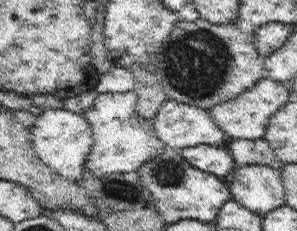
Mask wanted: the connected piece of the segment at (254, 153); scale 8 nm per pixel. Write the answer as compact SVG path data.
M231 138L227 148L236 167L254 164L270 165L276 157L264 139Z

